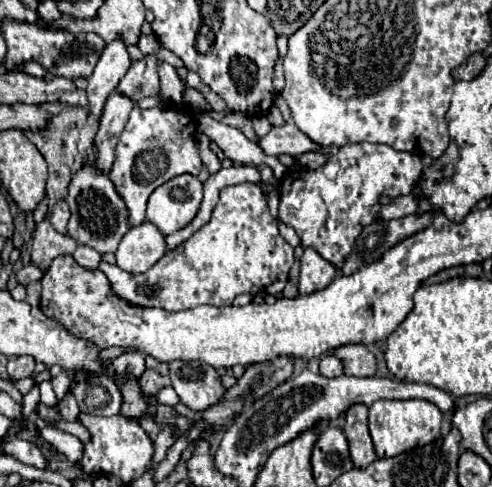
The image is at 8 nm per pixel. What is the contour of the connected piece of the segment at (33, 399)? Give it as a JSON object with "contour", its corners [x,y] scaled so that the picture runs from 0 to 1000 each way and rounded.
{"contour":[[[69,791],[69,799],[49,815],[49,828],[45,828],[45,848],[49,848],[49,856],[61,856],[77,828],[81,828],[81,807],[77,807],[77,791]]]}

